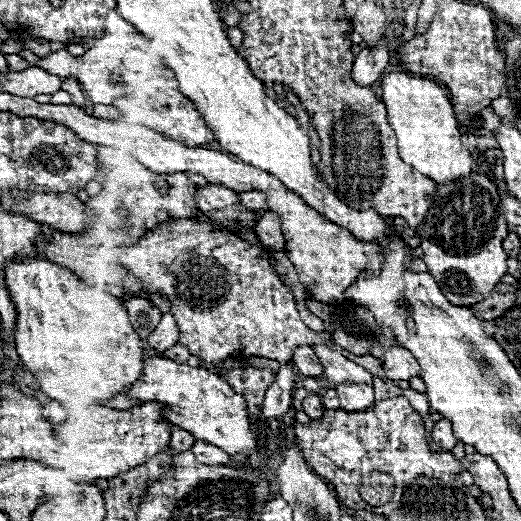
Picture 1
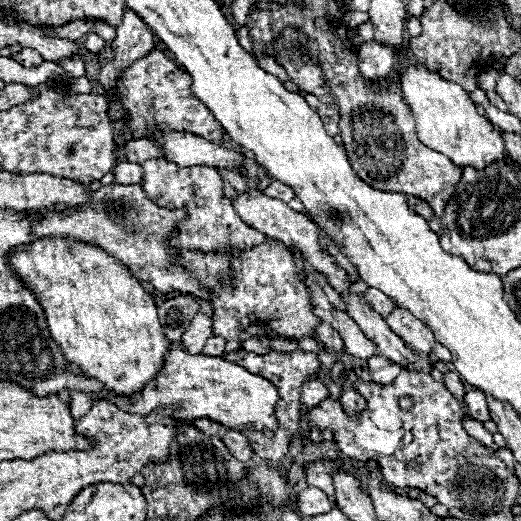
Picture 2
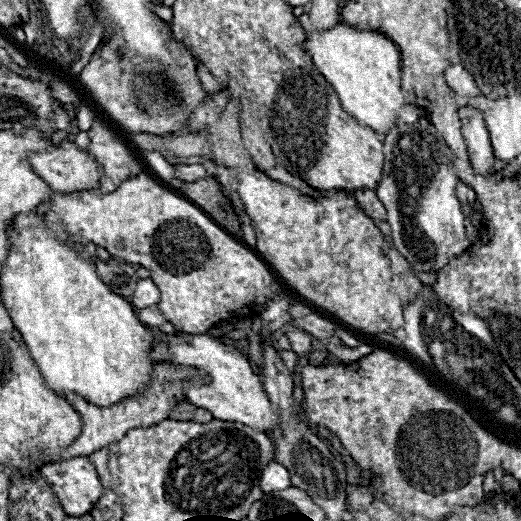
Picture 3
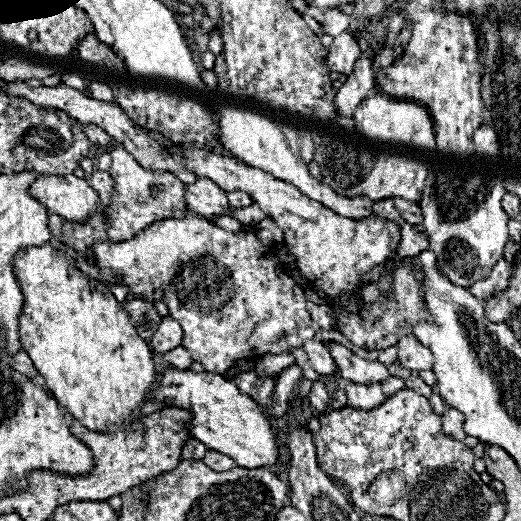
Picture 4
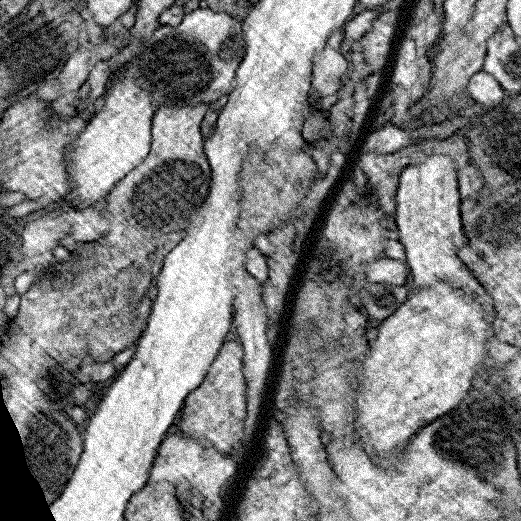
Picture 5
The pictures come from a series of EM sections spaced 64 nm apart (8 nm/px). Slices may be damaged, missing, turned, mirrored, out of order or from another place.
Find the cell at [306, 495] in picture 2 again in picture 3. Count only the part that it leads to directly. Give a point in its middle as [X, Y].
[277, 479]

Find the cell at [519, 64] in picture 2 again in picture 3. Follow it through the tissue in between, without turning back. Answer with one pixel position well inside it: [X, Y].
[460, 81]

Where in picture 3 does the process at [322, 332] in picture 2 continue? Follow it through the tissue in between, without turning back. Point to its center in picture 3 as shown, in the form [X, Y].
[322, 327]

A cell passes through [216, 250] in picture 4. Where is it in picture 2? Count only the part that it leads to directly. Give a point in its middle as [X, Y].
[258, 293]

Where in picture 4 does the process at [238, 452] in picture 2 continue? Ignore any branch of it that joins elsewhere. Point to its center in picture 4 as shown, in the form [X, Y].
[217, 462]

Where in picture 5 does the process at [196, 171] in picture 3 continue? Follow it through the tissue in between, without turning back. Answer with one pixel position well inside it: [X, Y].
[257, 266]

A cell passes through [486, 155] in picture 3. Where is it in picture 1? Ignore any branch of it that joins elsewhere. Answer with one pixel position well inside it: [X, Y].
[517, 167]

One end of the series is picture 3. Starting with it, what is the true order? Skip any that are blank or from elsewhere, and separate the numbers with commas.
3, 4, 1, 5, 2

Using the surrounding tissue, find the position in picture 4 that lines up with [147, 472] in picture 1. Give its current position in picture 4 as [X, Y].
[158, 485]

